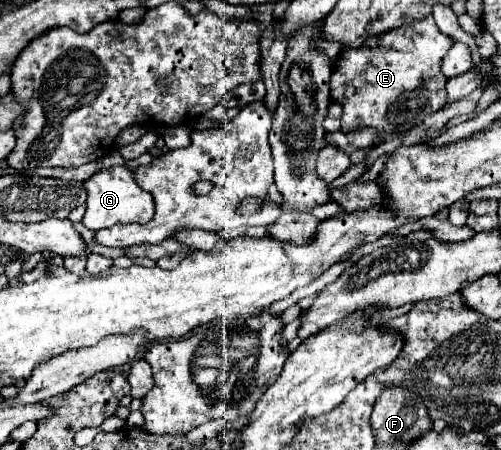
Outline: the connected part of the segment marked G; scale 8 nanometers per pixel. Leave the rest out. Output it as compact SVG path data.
M110 166L106 170L94 172L90 178L84 180L84 188L88 192L86 200L86 214L82 224L90 230L110 228L118 222L148 222L154 216L154 200L148 192L144 192L138 182L134 180L132 170L126 166Z

